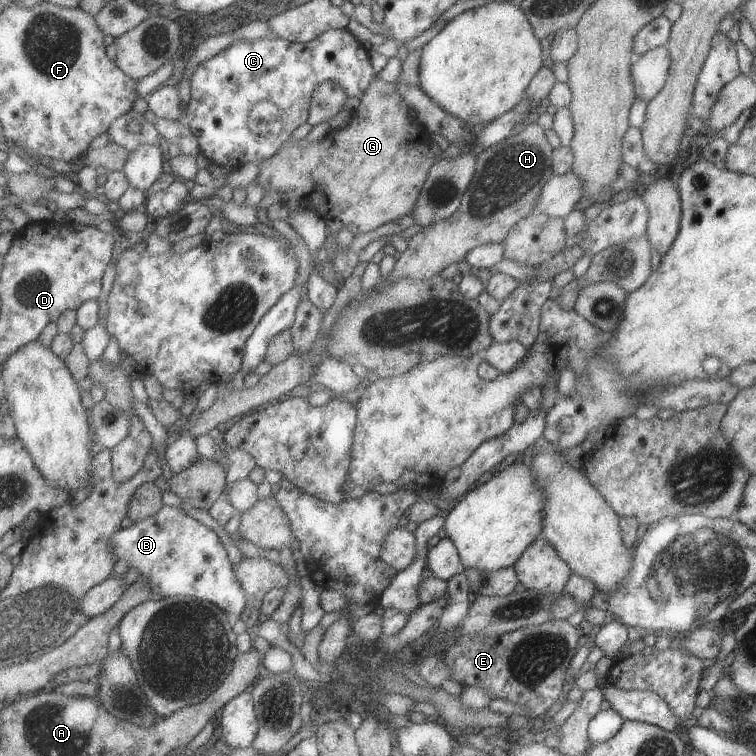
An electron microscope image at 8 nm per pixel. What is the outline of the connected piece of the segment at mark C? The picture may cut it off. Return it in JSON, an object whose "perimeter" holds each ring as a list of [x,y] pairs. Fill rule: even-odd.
{"perimeter":[[[331,29],[308,43],[291,42],[290,40],[277,36],[255,39],[254,41],[243,39],[239,42],[234,42],[225,50],[220,51],[214,57],[203,61],[196,67],[193,76],[191,76],[192,97],[188,102],[188,107],[186,108],[186,123],[193,129],[195,136],[199,139],[202,152],[209,162],[223,165],[226,170],[236,169],[249,163],[260,163],[263,159],[271,158],[279,152],[280,148],[288,142],[291,136],[293,136],[293,132],[295,132],[299,126],[303,126],[305,122],[308,122],[312,96],[314,95],[317,86],[319,86],[322,82],[330,80],[337,81],[348,90],[351,97],[355,96],[361,100],[365,91],[368,90],[369,85],[372,84],[377,76],[378,73],[375,72],[375,68],[373,68],[373,64],[371,64],[369,52],[365,50],[363,42],[353,36],[348,29]],[[263,100],[269,101],[271,104],[275,104],[280,112],[278,114],[261,114],[261,112],[259,112],[259,106],[263,104]]]}

